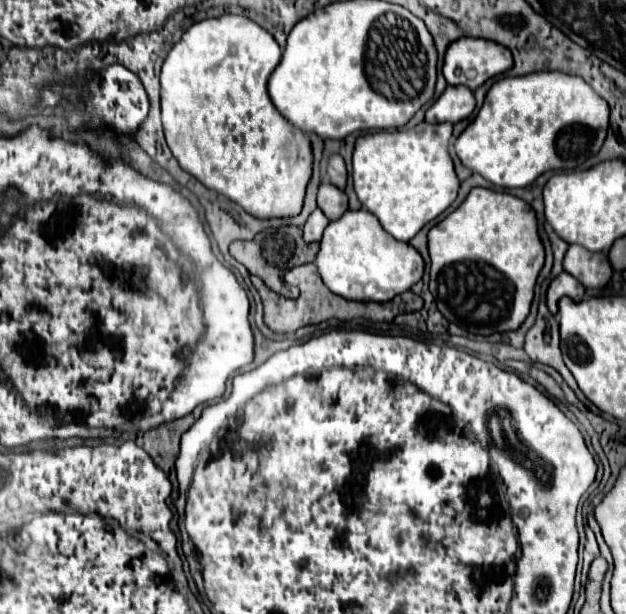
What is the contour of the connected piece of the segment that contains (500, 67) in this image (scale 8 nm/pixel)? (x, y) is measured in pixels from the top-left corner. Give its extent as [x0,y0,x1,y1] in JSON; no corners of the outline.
[442,37,512,91]

